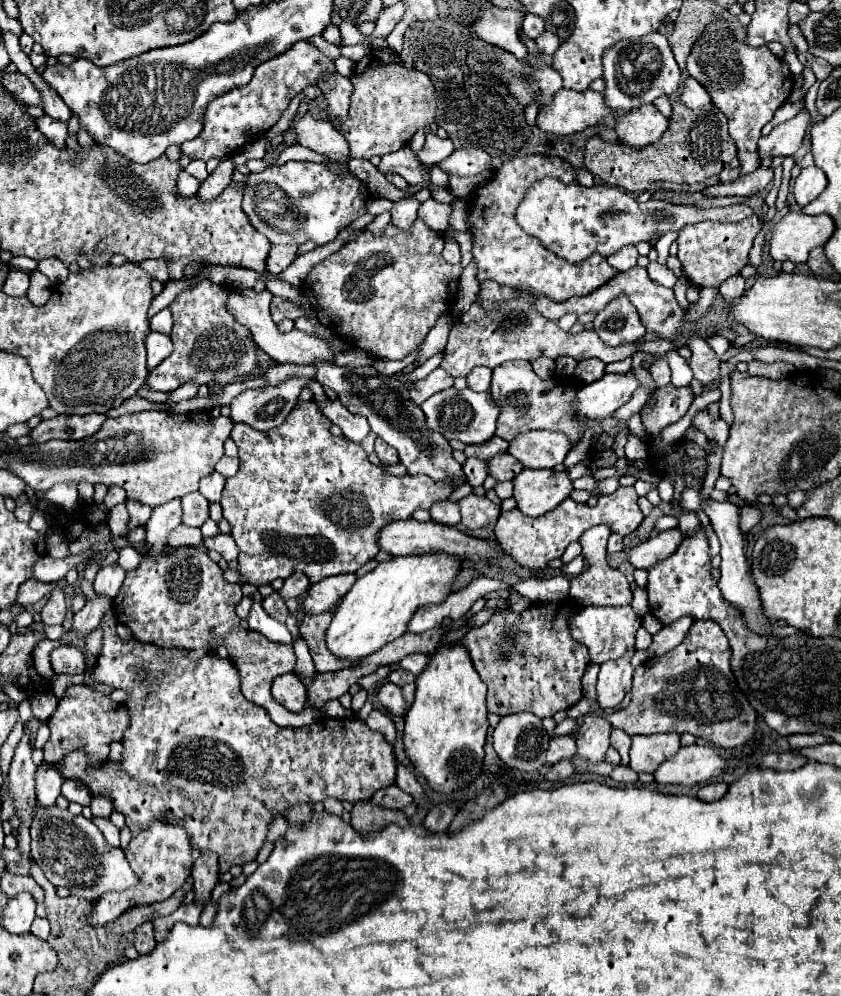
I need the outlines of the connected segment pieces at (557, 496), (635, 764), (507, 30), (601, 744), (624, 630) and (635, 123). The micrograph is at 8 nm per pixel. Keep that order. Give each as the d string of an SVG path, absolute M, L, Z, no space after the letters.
M522 469L512 483L516 505L528 517L540 517L556 509L574 489L568 473L556 469Z
M680 733L636 735L630 747L630 767L634 771L654 773L660 763L680 749Z
M486 5L474 23L474 31L480 39L514 53L518 59L524 59L528 51L524 41L520 39L522 21L524 15L518 11Z
M586 715L578 735L576 735L576 757L580 757L586 763L602 763L604 755L610 747L610 731L612 725L600 717L600 715Z
M584 607L572 619L572 637L584 643L590 651L592 663L606 663L612 659L620 659L620 655L632 655L636 651L634 635L642 625L642 617L634 613L632 607Z
M644 105L616 119L618 141L630 147L648 147L656 143L666 129L668 119L654 105Z

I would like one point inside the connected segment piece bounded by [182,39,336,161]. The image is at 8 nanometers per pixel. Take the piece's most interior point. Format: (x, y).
(249, 111)

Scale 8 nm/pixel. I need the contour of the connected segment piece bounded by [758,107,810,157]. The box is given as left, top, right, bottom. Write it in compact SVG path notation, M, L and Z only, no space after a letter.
M802 107L796 117L776 125L768 137L760 139L760 143L758 143L760 155L762 157L766 157L766 155L772 155L772 157L794 155L802 145L802 139L808 129L808 121L810 121L808 111L806 111L806 107Z

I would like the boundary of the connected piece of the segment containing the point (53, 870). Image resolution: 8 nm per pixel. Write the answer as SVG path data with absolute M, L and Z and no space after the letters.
M58 805L40 807L32 819L32 857L54 887L66 887L80 899L94 901L106 891L124 891L138 883L124 851L106 843L100 829L82 815L72 815Z

